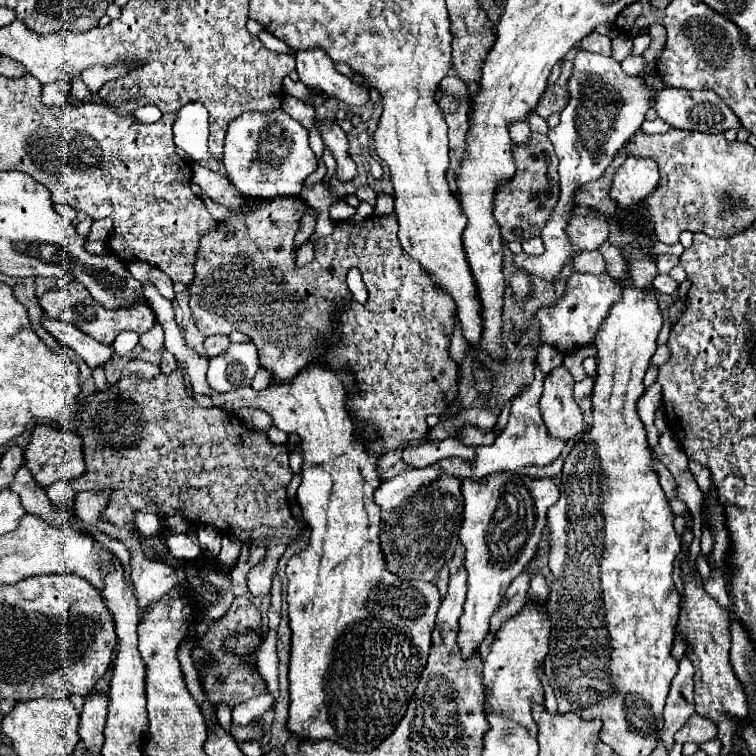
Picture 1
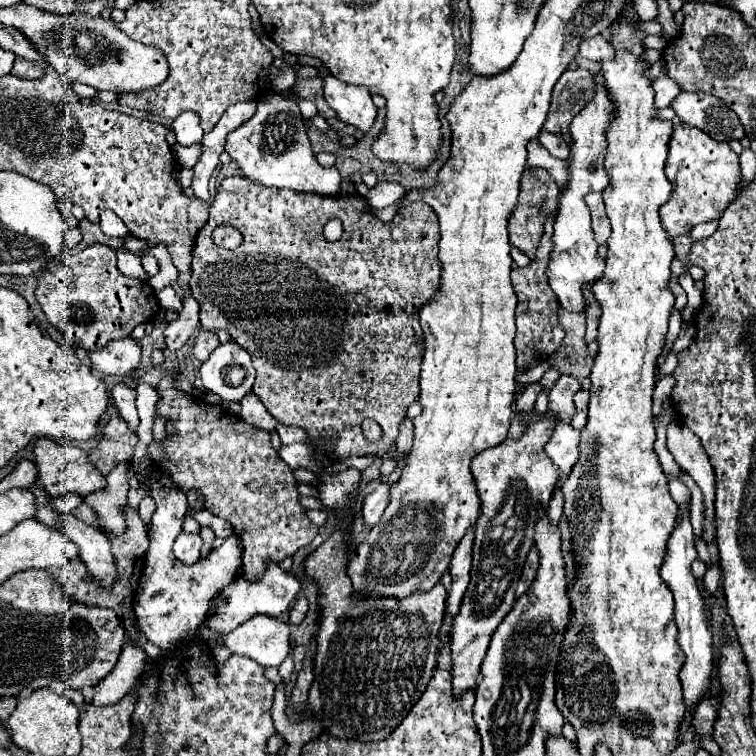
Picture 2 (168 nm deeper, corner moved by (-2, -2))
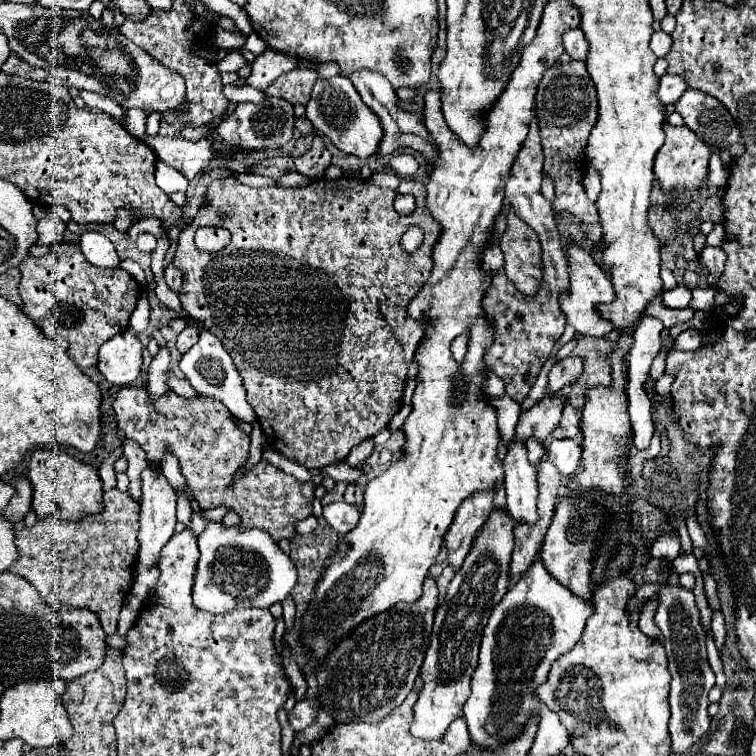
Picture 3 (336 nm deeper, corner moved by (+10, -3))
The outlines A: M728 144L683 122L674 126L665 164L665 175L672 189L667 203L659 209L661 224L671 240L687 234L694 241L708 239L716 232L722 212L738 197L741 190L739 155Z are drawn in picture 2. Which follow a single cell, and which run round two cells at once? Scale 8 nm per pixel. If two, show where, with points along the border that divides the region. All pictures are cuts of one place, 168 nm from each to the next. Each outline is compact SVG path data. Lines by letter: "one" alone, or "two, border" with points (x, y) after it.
A: two, border (717, 221), (708, 220), (696, 224), (689, 233)

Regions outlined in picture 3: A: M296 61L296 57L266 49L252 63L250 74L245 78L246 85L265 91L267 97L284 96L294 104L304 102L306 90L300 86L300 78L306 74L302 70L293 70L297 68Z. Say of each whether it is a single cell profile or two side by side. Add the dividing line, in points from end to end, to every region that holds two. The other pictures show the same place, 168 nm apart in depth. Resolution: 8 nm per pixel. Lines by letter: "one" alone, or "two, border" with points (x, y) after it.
A: two, border (292, 70), (279, 76), (265, 91)

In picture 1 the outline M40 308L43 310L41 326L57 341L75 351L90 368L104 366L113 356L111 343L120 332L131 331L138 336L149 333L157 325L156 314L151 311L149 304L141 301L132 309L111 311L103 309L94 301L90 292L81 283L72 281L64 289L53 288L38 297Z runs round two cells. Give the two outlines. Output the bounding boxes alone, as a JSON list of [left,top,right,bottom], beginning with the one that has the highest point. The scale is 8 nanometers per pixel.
[[38,281,157,345],[41,315,113,368]]

